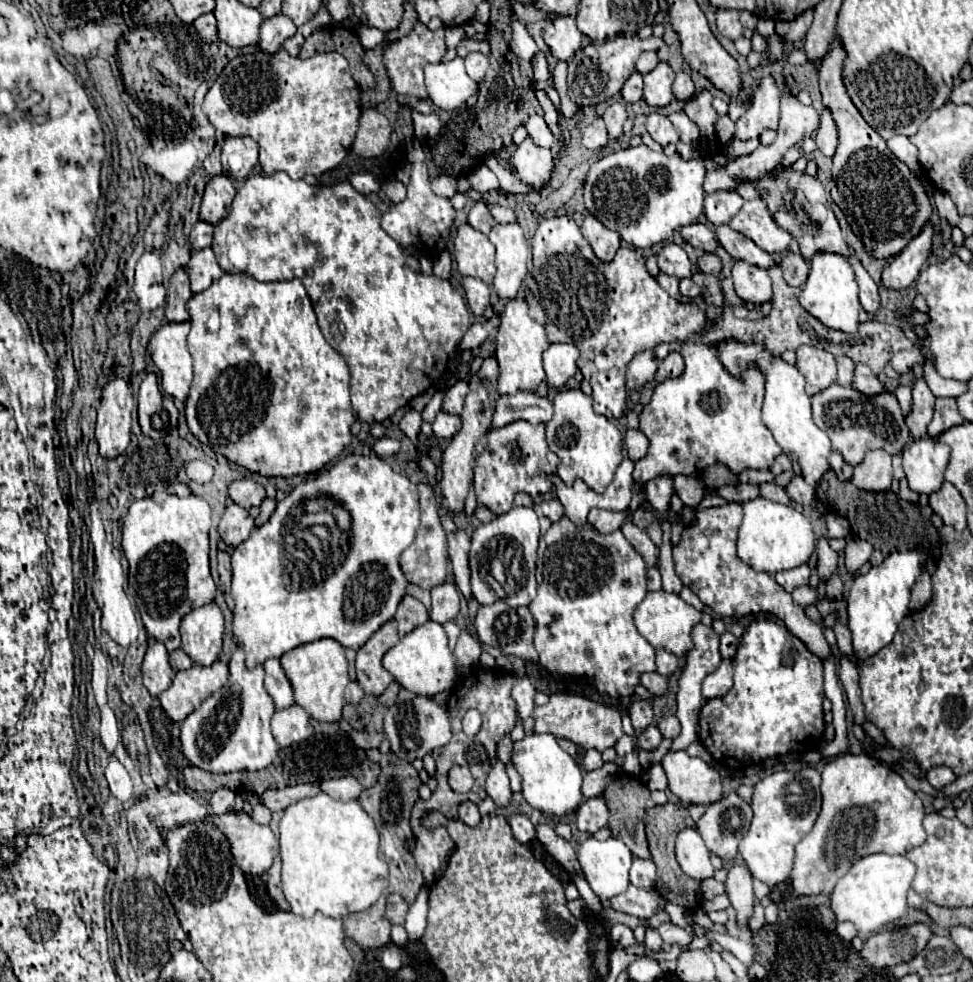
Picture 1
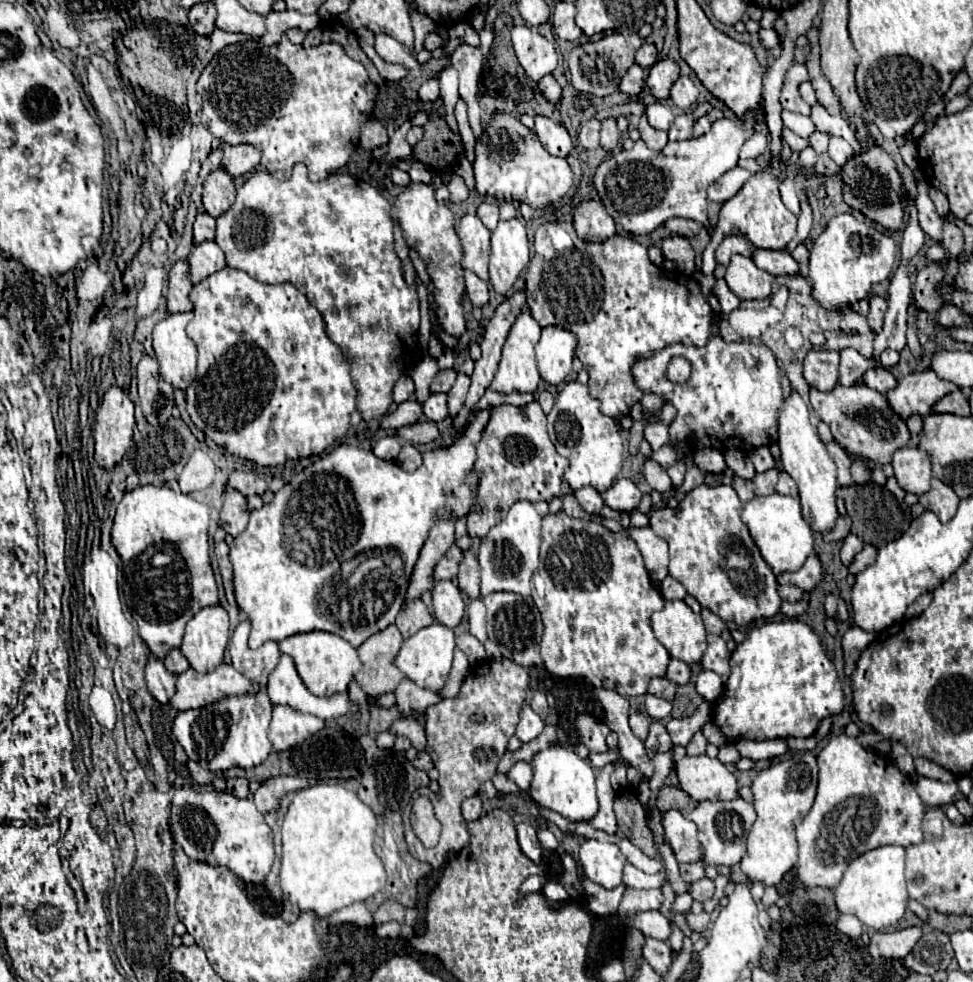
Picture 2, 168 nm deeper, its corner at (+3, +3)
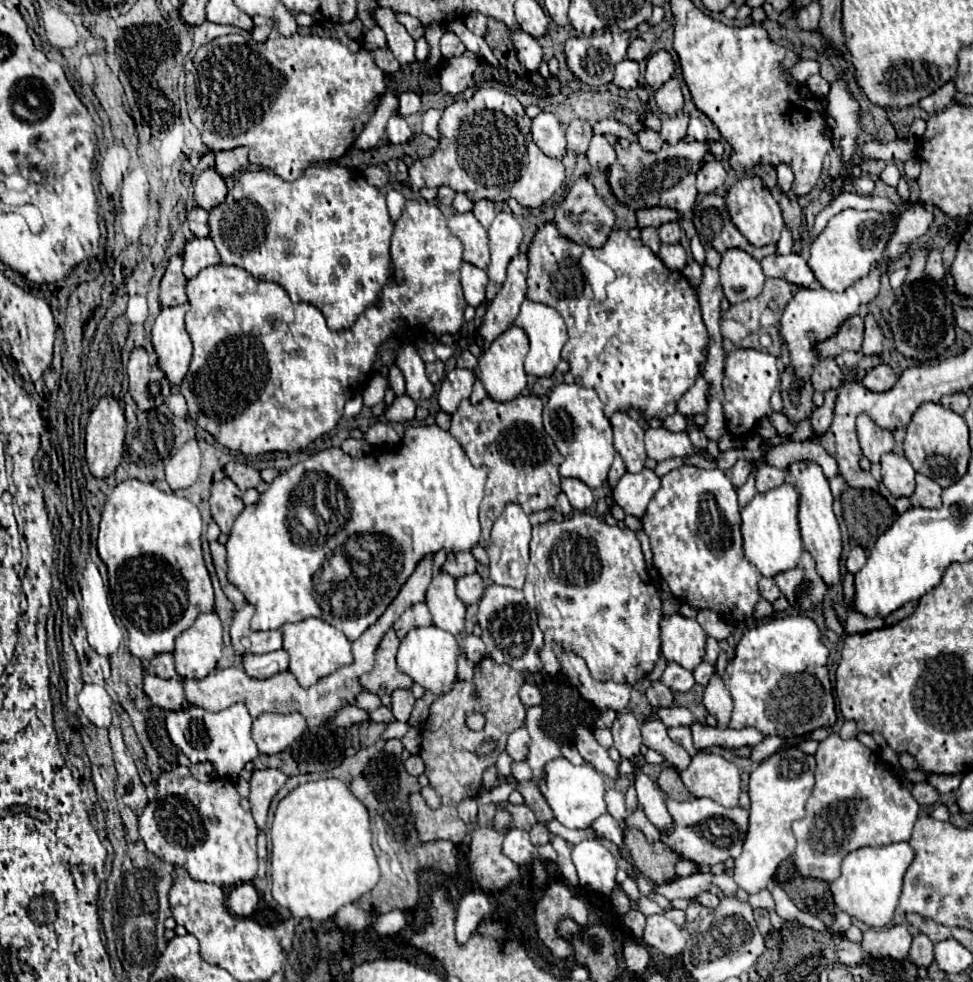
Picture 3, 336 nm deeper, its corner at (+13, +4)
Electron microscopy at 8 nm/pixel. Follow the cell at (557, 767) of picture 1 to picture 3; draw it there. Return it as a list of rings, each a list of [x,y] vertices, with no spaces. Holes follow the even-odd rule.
[[[558,757],[550,761],[544,769],[544,779],[540,783],[540,791],[546,797],[550,809],[554,811],[554,817],[566,825],[568,829],[584,829],[590,827],[600,815],[608,813],[606,801],[604,801],[604,781],[602,775],[588,763],[584,765],[572,765],[568,759]]]

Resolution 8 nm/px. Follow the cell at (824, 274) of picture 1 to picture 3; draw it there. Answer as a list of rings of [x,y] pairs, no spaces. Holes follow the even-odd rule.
[[[844,209],[834,215],[818,239],[810,245],[808,265],[812,267],[816,279],[822,287],[830,291],[846,291],[856,279],[868,275],[872,263],[880,259],[886,243],[890,241],[890,229],[894,233],[896,215],[882,211],[856,211]]]

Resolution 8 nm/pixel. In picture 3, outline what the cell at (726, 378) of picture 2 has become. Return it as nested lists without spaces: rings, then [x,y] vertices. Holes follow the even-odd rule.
[[[736,349],[734,353],[726,355],[724,373],[724,415],[728,421],[728,431],[738,439],[744,439],[752,433],[756,421],[770,413],[770,395],[780,383],[776,357],[756,349]]]

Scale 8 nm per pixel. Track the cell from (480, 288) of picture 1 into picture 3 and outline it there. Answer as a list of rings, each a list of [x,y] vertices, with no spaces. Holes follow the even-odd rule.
[[[472,263],[462,265],[462,289],[468,305],[480,307],[486,301],[486,285],[488,275],[484,269],[474,267]]]

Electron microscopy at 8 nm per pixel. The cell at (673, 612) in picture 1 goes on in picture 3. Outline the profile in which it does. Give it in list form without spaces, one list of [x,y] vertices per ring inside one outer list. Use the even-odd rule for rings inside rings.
[[[682,615],[662,617],[660,621],[662,651],[668,661],[676,661],[684,669],[696,669],[706,653],[706,633],[696,619]]]

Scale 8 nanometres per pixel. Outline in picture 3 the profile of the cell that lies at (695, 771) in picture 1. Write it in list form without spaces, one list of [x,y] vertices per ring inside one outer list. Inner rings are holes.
[[[700,753],[692,757],[686,771],[680,773],[688,791],[696,797],[708,797],[724,807],[736,807],[740,789],[740,769],[720,755]]]

